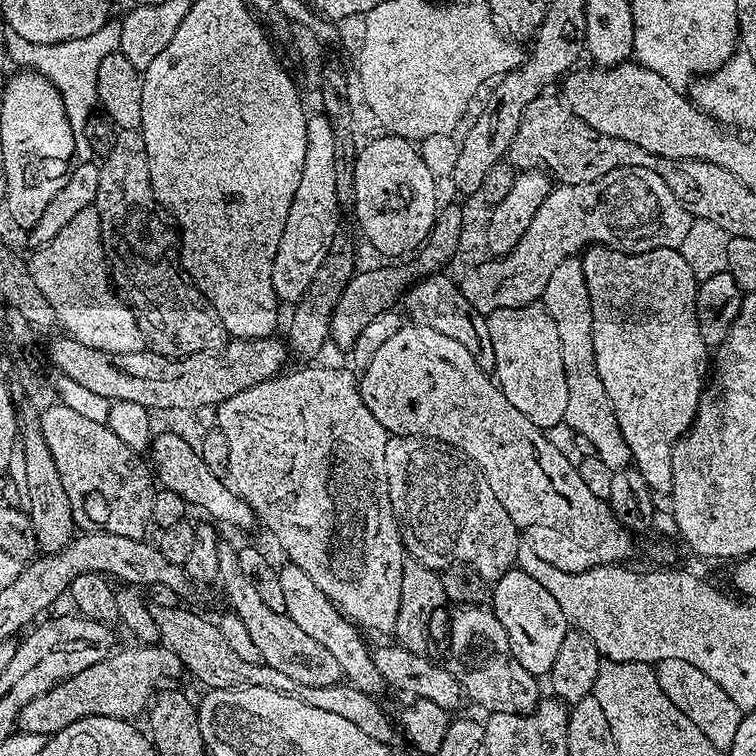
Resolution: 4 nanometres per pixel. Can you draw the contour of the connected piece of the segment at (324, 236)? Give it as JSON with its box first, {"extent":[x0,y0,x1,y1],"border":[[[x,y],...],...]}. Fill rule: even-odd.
{"extent":[272,131,340,306],"border":[[[309,131],[302,182],[298,186],[298,194],[292,204],[284,237],[272,267],[276,295],[283,303],[285,300],[288,306],[301,301],[310,290],[315,276],[333,251],[332,243],[340,232],[340,172],[332,168],[335,160],[338,160],[338,148],[335,143],[332,145],[331,134]]]}

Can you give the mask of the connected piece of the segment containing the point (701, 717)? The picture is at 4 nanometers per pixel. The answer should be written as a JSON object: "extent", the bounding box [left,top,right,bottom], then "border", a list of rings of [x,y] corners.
{"extent":[655,658,741,754],"border":[[[670,658],[663,660],[662,663],[655,665],[656,677],[670,702],[714,742],[714,746],[722,754],[727,753],[728,747],[734,742],[734,734],[738,734],[740,725],[741,710],[734,706],[734,702],[726,695],[726,690],[714,682],[714,678],[709,678],[707,674],[702,674],[698,666],[690,666],[690,662],[682,662],[680,658]]]}

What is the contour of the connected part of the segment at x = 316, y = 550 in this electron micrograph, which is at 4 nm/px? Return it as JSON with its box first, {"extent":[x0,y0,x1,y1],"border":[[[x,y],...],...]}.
{"extent":[214,368,406,632],"border":[[[300,368],[297,372],[290,370],[230,398],[215,409],[214,415],[216,415],[217,422],[215,423],[218,428],[229,438],[231,487],[250,505],[259,521],[263,521],[276,535],[277,542],[284,547],[284,552],[288,555],[287,559],[302,570],[306,570],[306,574],[310,574],[310,578],[318,582],[318,586],[339,606],[341,612],[363,629],[373,628],[376,632],[392,632],[396,628],[397,631],[404,608],[406,569],[404,569],[403,556],[406,556],[406,549],[402,525],[399,516],[396,515],[396,505],[392,502],[388,485],[386,446],[390,434],[372,413],[372,405],[362,391],[361,381],[359,379],[356,381],[355,374],[348,368]]]}

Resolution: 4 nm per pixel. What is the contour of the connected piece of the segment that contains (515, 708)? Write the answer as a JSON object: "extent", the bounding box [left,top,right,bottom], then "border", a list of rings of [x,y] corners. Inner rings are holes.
{"extent":[452,606,541,714],"border":[[[468,606],[452,624],[452,673],[462,682],[474,703],[488,708],[489,713],[522,714],[540,707],[541,681],[518,662],[512,642],[495,611],[484,606]]]}

